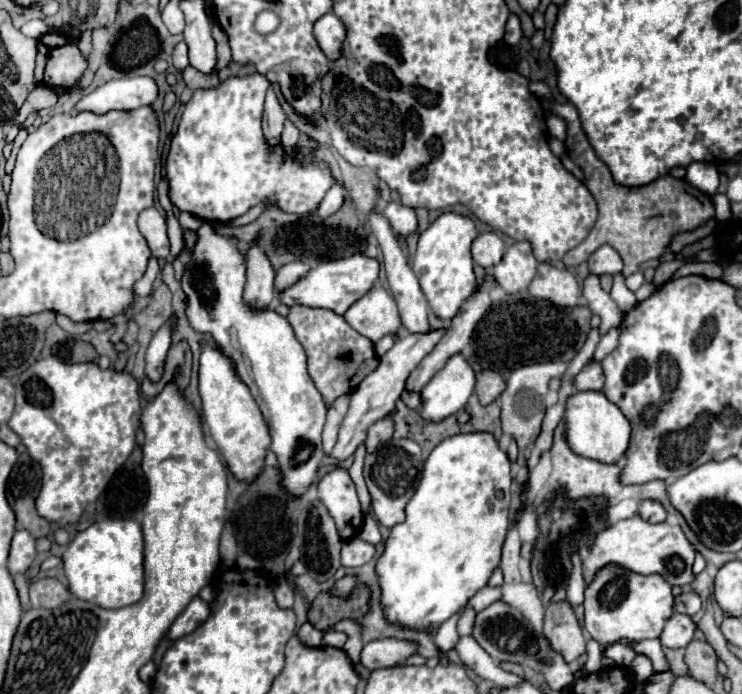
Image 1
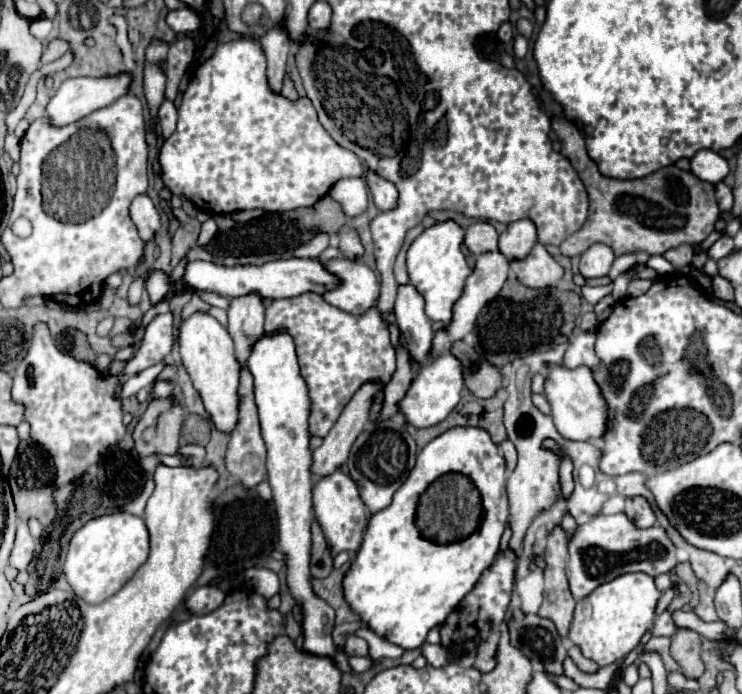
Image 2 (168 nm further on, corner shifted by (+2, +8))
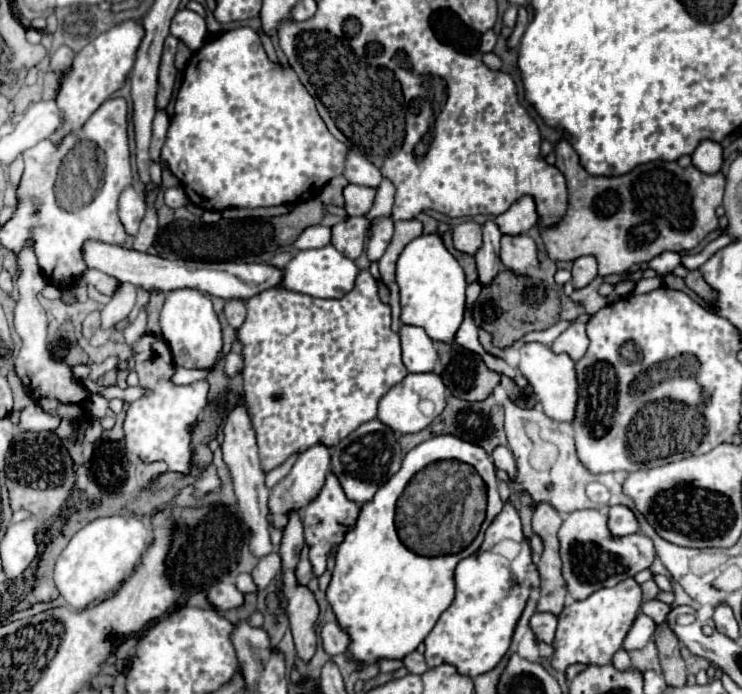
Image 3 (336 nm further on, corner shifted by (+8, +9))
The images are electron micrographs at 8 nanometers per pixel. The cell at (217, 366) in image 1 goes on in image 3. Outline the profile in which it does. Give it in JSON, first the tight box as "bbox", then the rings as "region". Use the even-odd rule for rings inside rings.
{"bbox":[160,289,222,367],"region":[[[174,289],[166,293],[166,301],[160,313],[162,337],[166,339],[176,367],[214,367],[216,359],[222,355],[222,331],[218,315],[214,313],[212,301],[206,293],[198,289]]]}

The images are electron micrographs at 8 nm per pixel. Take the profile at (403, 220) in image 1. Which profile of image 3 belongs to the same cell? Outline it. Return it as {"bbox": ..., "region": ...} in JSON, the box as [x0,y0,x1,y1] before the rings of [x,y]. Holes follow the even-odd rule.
{"bbox":[344,151,382,187],"region":[[[348,151],[344,159],[344,177],[354,185],[372,185],[372,187],[380,185],[382,181],[382,173],[378,171],[378,167],[374,167],[364,155],[356,151]]]}

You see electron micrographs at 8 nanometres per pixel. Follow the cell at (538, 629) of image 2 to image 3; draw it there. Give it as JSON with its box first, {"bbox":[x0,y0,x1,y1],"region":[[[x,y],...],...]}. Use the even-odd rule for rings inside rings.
{"bbox":[530,613,558,643],"region":[[[534,613],[534,617],[530,619],[530,627],[536,633],[536,639],[544,643],[552,643],[556,623],[558,623],[558,617],[554,613]]]}

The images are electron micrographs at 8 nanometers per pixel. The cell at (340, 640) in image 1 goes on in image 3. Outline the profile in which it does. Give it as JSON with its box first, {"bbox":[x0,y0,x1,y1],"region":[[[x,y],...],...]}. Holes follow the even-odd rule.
{"bbox":[402,651,428,675],"region":[[[414,651],[414,653],[406,655],[402,661],[404,661],[404,665],[406,665],[408,673],[416,673],[416,675],[420,675],[420,673],[424,673],[424,671],[428,669],[428,667],[426,667],[426,663],[424,663],[424,655],[422,655],[422,653],[418,653],[418,651]]]}

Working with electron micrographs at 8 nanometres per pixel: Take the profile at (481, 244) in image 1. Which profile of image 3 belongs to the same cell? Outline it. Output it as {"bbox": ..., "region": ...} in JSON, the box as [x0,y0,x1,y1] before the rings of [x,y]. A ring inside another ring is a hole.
{"bbox":[454,221,482,255],"region":[[[466,221],[454,227],[454,247],[456,251],[474,255],[482,245],[482,227],[474,221]]]}

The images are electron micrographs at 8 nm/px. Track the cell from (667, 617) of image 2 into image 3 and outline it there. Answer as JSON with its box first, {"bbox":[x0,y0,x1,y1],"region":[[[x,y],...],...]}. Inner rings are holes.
{"bbox":[622,613,656,651],"region":[[[638,613],[630,631],[628,631],[628,637],[624,639],[622,647],[626,651],[632,651],[632,649],[642,649],[654,635],[654,629],[656,629],[656,623],[648,617],[648,615],[642,615]]]}

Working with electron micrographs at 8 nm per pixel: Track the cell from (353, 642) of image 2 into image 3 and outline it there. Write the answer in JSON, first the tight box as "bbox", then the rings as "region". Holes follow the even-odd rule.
{"bbox":[322,621,350,655],"region":[[[330,621],[330,623],[324,623],[322,625],[322,647],[328,655],[338,655],[338,653],[344,653],[350,639],[348,635],[340,629],[340,625],[336,621]]]}

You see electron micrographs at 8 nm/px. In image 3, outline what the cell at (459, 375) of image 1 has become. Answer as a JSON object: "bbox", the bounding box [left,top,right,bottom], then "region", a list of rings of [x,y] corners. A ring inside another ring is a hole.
{"bbox":[376,373,446,433],"region":[[[410,373],[402,383],[394,385],[378,403],[378,415],[376,419],[380,423],[384,423],[390,431],[394,433],[418,433],[422,429],[426,429],[444,409],[446,405],[446,395],[444,395],[446,387],[442,383],[442,379],[436,373],[430,375],[414,375]]]}

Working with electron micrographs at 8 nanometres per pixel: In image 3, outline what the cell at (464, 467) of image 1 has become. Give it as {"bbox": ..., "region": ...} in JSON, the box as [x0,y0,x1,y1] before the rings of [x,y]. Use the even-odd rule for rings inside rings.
{"bbox":[326,435,504,669],"region":[[[440,435],[406,453],[398,473],[394,473],[376,491],[372,501],[362,505],[354,527],[346,531],[344,541],[336,549],[336,565],[326,589],[326,599],[336,615],[336,621],[350,637],[346,655],[356,663],[358,669],[364,665],[376,665],[380,659],[404,659],[408,653],[416,651],[416,647],[432,631],[440,613],[454,599],[454,569],[458,561],[479,549],[484,532],[492,519],[502,511],[502,505],[504,503],[498,495],[494,463],[488,459],[482,447],[474,447],[472,443],[466,443],[454,435]],[[442,459],[470,463],[480,473],[487,488],[486,518],[476,539],[466,549],[454,555],[442,555],[442,559],[418,559],[418,555],[410,555],[410,551],[398,543],[395,525],[398,495],[412,475],[416,475],[422,467]]]}

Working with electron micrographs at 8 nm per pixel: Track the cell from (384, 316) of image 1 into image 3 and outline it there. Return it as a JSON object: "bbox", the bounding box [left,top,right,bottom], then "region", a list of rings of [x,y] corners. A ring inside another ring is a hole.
{"bbox":[278,245,358,299],"region":[[[326,245],[322,249],[308,249],[298,251],[284,267],[282,267],[282,281],[278,283],[280,289],[322,297],[322,299],[340,299],[354,287],[354,279],[358,275],[358,267],[354,261],[346,259],[342,253],[338,253],[332,245]]]}

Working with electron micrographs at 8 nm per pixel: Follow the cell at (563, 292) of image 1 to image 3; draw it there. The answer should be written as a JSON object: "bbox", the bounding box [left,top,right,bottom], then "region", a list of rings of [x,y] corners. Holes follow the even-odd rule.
{"bbox":[500,233,538,275],"region":[[[522,233],[522,235],[502,235],[500,259],[508,269],[524,275],[528,265],[532,265],[532,267],[538,265],[536,243],[526,233]]]}

